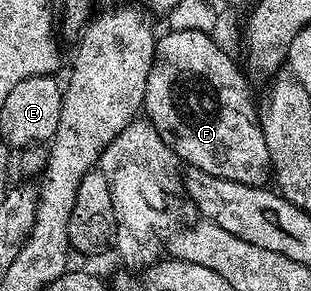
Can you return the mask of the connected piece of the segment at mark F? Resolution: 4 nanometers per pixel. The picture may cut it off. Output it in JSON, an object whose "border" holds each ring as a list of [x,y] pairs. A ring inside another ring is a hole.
{"border":[[[169,30],[158,37],[151,72],[147,76],[144,117],[167,136],[170,147],[182,163],[223,180],[265,186],[271,178],[271,163],[267,140],[261,131],[258,103],[257,106],[253,103],[253,90],[245,79],[246,71],[237,67],[236,60],[213,37],[204,30]]]}

